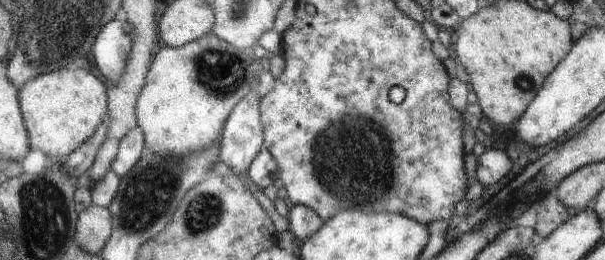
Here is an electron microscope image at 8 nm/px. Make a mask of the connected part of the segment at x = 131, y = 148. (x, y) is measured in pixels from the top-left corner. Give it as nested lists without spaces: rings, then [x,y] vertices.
[[[138,126],[122,141],[120,153],[118,153],[118,157],[112,167],[113,171],[116,171],[122,177],[132,172],[140,163],[142,156],[145,155],[145,149],[146,133]]]

